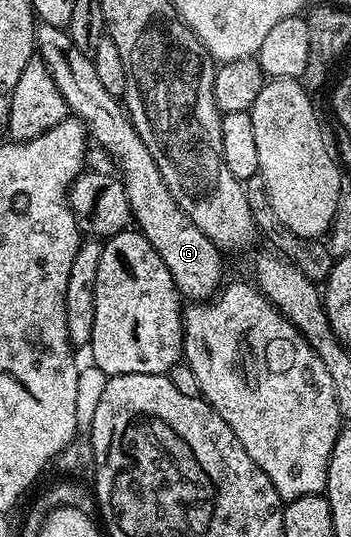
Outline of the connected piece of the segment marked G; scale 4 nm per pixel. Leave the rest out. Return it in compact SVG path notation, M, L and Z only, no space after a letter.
M36 25L35 49L38 57L42 58L43 63L49 68L68 111L86 125L87 133L93 139L94 145L103 147L111 155L114 165L118 169L119 166L123 169L121 181L129 196L134 225L139 233L145 236L145 240L149 240L149 244L153 244L153 252L157 252L157 256L161 256L161 260L165 260L165 268L169 268L180 295L188 303L206 302L207 299L215 297L225 282L225 277L223 278L224 255L219 247L213 244L213 240L209 240L209 236L205 236L205 232L201 232L201 228L197 228L197 224L193 224L193 220L189 220L189 216L185 216L185 212L181 212L173 192L169 192L169 188L161 176L161 168L157 168L157 160L153 160L153 152L149 152L149 148L145 148L137 128L127 117L126 109L121 105L120 99L109 96L109 92L102 86L101 80L97 80L97 68L93 68L90 57L79 51L77 44L73 44L71 35L61 26Z

